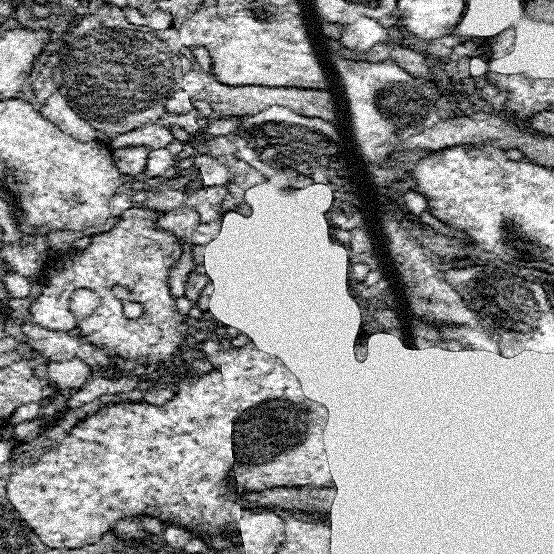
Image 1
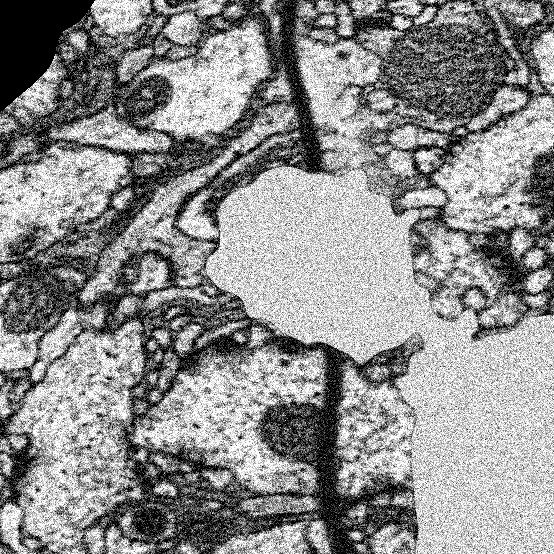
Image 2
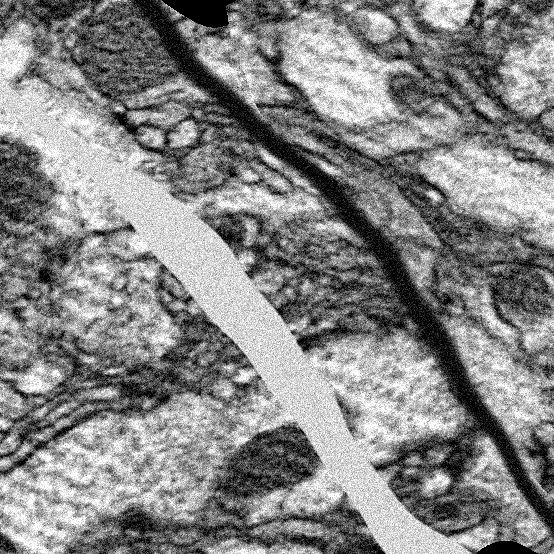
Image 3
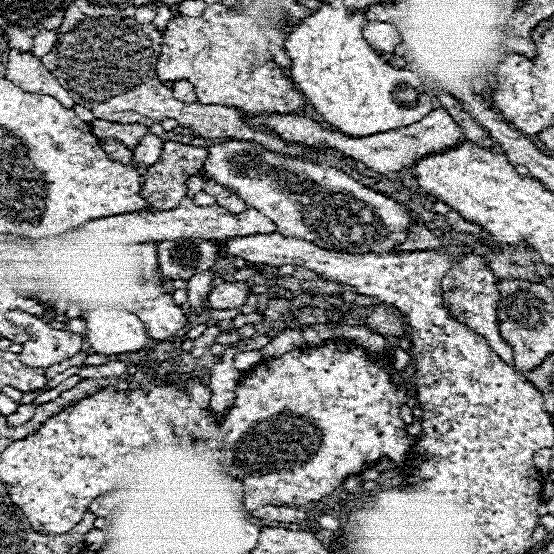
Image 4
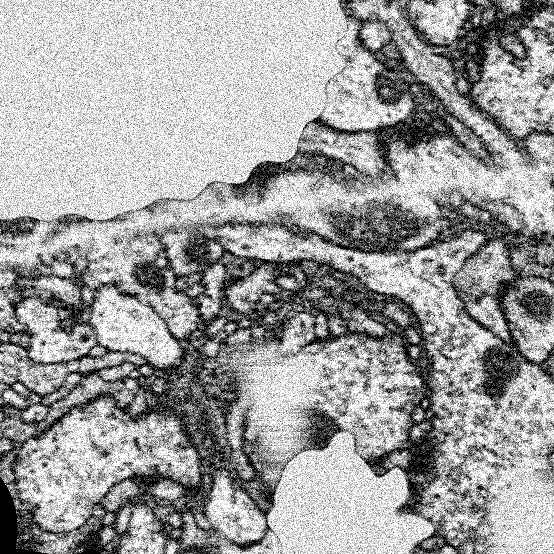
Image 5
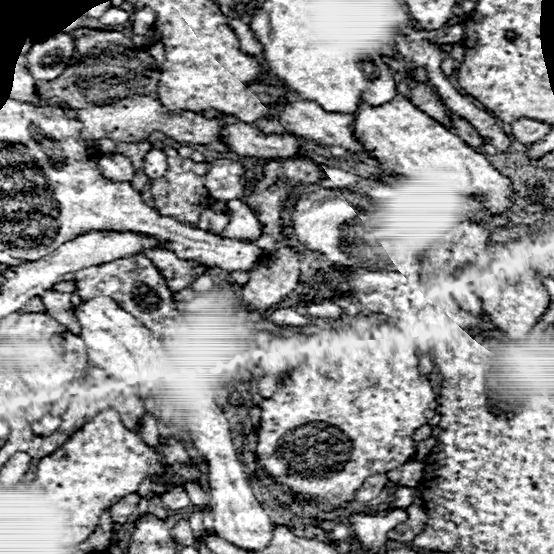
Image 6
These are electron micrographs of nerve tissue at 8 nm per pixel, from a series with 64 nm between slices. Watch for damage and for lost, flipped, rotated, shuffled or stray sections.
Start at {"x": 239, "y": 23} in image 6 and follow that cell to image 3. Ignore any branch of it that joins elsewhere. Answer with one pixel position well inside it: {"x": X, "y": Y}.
{"x": 271, "y": 5}

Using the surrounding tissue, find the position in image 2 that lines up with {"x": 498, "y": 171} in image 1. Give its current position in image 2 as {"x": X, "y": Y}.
{"x": 45, "y": 172}

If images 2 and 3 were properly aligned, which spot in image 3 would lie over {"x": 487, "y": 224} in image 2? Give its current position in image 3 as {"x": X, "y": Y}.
{"x": 68, "y": 224}

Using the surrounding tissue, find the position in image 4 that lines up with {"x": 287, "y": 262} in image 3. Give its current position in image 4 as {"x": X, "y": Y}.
{"x": 243, "y": 283}

